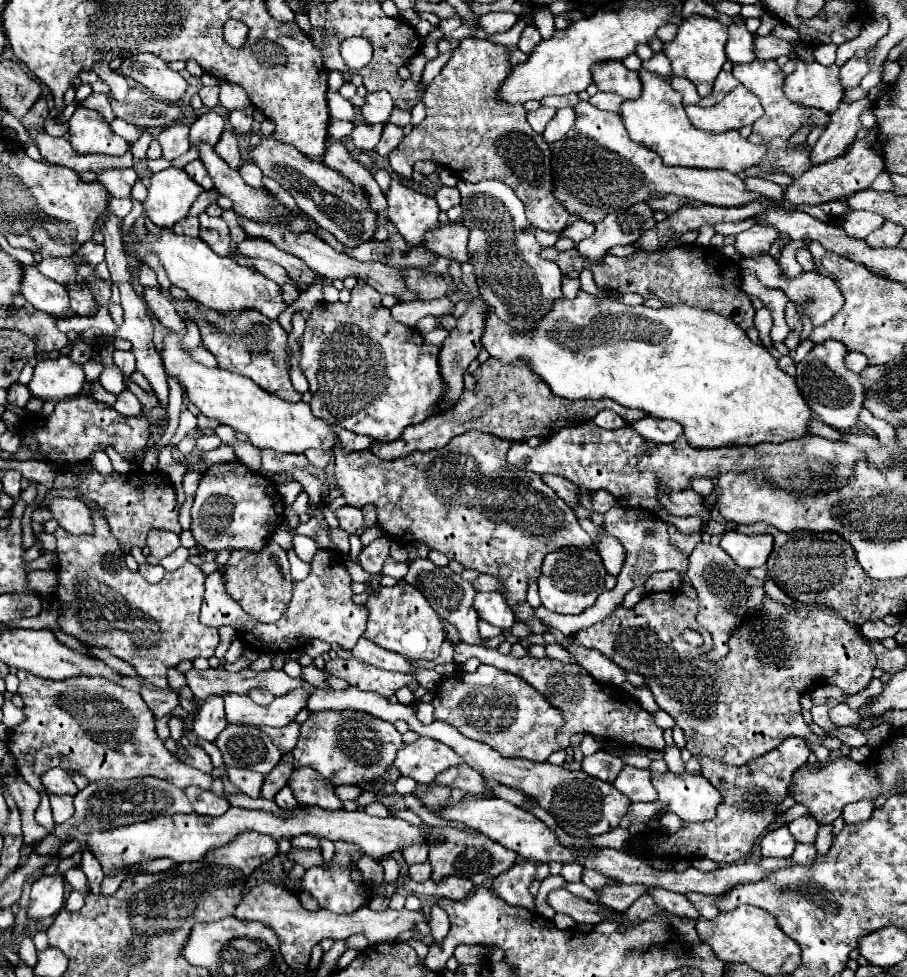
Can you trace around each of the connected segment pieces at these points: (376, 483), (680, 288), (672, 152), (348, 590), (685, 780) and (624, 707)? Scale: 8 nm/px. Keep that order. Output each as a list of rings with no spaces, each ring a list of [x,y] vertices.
[[[468,431],[464,435],[458,435],[454,437],[446,447],[442,449],[432,449],[432,451],[416,451],[414,455],[406,455],[406,457],[400,457],[400,459],[390,459],[390,461],[382,461],[380,457],[372,455],[370,449],[364,449],[364,451],[348,451],[344,453],[344,449],[340,447],[340,441],[336,439],[336,445],[334,445],[334,457],[336,457],[336,471],[334,471],[334,477],[336,477],[336,487],[342,489],[342,495],[346,497],[348,505],[354,505],[354,507],[364,507],[364,505],[376,505],[376,511],[378,511],[378,523],[382,525],[384,533],[388,533],[392,539],[396,539],[396,543],[400,545],[408,545],[410,541],[424,541],[430,545],[430,549],[436,549],[440,553],[444,553],[448,559],[454,559],[458,563],[462,563],[466,569],[478,569],[480,573],[490,573],[494,577],[498,577],[504,587],[506,587],[506,601],[508,605],[514,605],[514,603],[520,603],[526,599],[526,591],[528,591],[528,581],[530,579],[538,579],[540,575],[540,567],[542,567],[542,561],[546,557],[546,553],[550,551],[556,551],[556,549],[562,549],[562,547],[588,547],[588,549],[594,549],[594,543],[590,539],[590,535],[578,525],[578,519],[574,515],[574,511],[540,479],[540,475],[536,473],[530,473],[530,471],[522,471],[522,469],[514,469],[506,463],[506,451],[508,447],[512,445],[512,441],[508,439],[500,439],[500,437],[494,437],[494,435],[488,435],[488,433],[480,433],[480,431]]]
[[[680,245],[672,249],[660,249],[654,253],[638,251],[630,257],[616,257],[606,255],[600,263],[590,263],[578,255],[576,249],[570,251],[556,251],[542,249],[540,253],[544,259],[554,261],[562,273],[566,271],[580,271],[590,269],[594,273],[594,281],[598,289],[602,291],[618,291],[618,293],[638,293],[642,297],[658,297],[664,301],[664,305],[674,303],[686,303],[692,307],[714,311],[726,319],[732,319],[740,329],[748,331],[754,327],[752,323],[752,305],[742,291],[742,273],[734,261],[728,257],[722,259],[722,255],[716,249],[704,249],[700,245]]]
[[[642,69],[640,79],[642,79],[642,95],[634,101],[624,101],[620,115],[630,133],[630,139],[656,151],[662,157],[664,165],[694,167],[694,169],[726,169],[732,173],[742,173],[748,167],[758,165],[760,159],[766,155],[768,147],[764,147],[764,143],[762,145],[748,143],[748,139],[742,137],[738,131],[726,131],[726,133],[698,131],[684,113],[682,95],[668,85],[666,77]]]
[[[318,545],[318,551],[310,563],[310,575],[304,581],[294,581],[292,601],[288,611],[276,623],[256,623],[256,619],[248,617],[244,609],[224,591],[224,573],[214,571],[206,577],[206,593],[202,601],[200,621],[212,627],[230,625],[250,643],[252,647],[264,653],[278,653],[278,651],[294,651],[306,645],[310,639],[322,639],[330,645],[340,645],[344,649],[352,649],[360,635],[364,633],[368,621],[366,605],[354,603],[352,579],[344,565],[344,557],[332,549]]]
[[[652,771],[652,785],[656,785],[656,791],[658,791],[658,799],[656,801],[648,801],[648,803],[638,803],[634,805],[634,813],[638,819],[632,821],[630,825],[630,835],[638,835],[644,831],[644,823],[658,815],[660,811],[674,811],[682,821],[708,821],[716,815],[716,805],[720,803],[720,793],[710,785],[710,781],[702,775],[692,775],[692,773],[682,773],[682,775],[672,775],[672,771],[666,771],[666,773],[656,773]]]
[[[466,643],[454,645],[454,663],[456,665],[466,663],[470,657],[478,657],[480,663],[486,663],[486,665],[492,665],[492,667],[498,667],[502,671],[522,677],[524,681],[532,683],[532,687],[538,689],[548,699],[548,703],[562,709],[564,719],[566,719],[566,723],[558,735],[558,743],[562,747],[568,747],[568,739],[574,733],[594,733],[616,745],[638,745],[638,747],[654,749],[654,751],[662,751],[666,745],[666,741],[662,737],[662,729],[654,723],[652,715],[646,713],[632,699],[630,693],[626,693],[620,687],[596,683],[584,669],[580,669],[576,665],[566,665],[562,661],[548,659],[548,657],[536,659],[532,655],[516,659],[512,655],[502,655],[498,649],[490,649],[484,645],[480,645],[480,647],[472,647]]]

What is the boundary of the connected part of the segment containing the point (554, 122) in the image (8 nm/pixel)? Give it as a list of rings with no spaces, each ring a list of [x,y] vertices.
[[[564,107],[564,109],[558,109],[554,119],[550,119],[550,123],[546,125],[544,129],[544,139],[548,143],[554,143],[554,141],[560,141],[564,139],[564,135],[570,131],[570,127],[574,125],[574,109],[570,107]]]

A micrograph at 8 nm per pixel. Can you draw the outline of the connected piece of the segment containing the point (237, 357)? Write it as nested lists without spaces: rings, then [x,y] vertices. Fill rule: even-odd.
[[[178,299],[178,301],[184,305],[188,321],[192,321],[200,329],[204,347],[216,357],[220,367],[250,377],[264,391],[274,393],[284,401],[296,403],[302,399],[302,395],[292,389],[290,377],[286,373],[286,337],[288,337],[288,333],[282,329],[282,325],[278,321],[264,317],[256,309],[218,313],[214,309],[200,305],[194,299]]]

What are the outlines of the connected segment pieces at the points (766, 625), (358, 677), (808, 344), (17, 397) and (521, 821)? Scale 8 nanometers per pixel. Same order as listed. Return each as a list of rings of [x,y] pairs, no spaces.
[[[680,589],[648,593],[632,609],[620,605],[600,623],[594,623],[592,627],[580,629],[578,633],[566,637],[572,643],[600,651],[604,657],[608,657],[626,671],[638,671],[646,679],[646,685],[650,687],[658,707],[672,715],[676,725],[684,731],[686,747],[696,757],[708,755],[724,759],[730,765],[744,765],[748,759],[760,757],[776,749],[786,737],[792,735],[804,737],[808,743],[820,745],[822,739],[802,719],[798,699],[808,691],[808,687],[818,683],[832,683],[840,687],[846,695],[856,695],[864,687],[868,687],[872,679],[876,657],[868,645],[868,639],[862,635],[858,625],[848,623],[840,615],[840,611],[832,607],[824,607],[818,603],[796,603],[796,607],[790,607],[772,599],[770,595],[764,595],[764,607],[744,619],[744,623],[740,623],[736,631],[732,631],[728,639],[730,653],[722,661],[684,665],[684,657],[672,655],[672,649],[680,651],[680,647],[676,649],[674,645],[678,645],[676,641],[682,639],[682,629],[690,627],[690,623],[696,623],[696,613],[698,599],[690,599]]]
[[[354,657],[350,659],[330,659],[324,667],[334,677],[346,679],[352,687],[360,691],[374,691],[382,697],[392,697],[398,689],[408,687],[416,679],[412,675],[402,675],[402,673],[392,673],[384,671],[378,667],[372,667],[364,661],[358,661]]]
[[[806,339],[804,341],[801,341],[793,351],[790,350],[789,354],[792,359],[796,359],[793,361],[795,363],[798,363],[808,355],[813,347],[814,344],[812,343],[812,341],[810,341],[810,339]]]
[[[12,383],[12,387],[8,389],[8,403],[10,405],[16,405],[16,407],[24,407],[26,401],[30,399],[30,391],[26,385],[22,383]]]
[[[470,799],[470,801],[458,801],[454,805],[448,805],[440,811],[434,811],[438,817],[446,821],[456,821],[462,823],[492,841],[498,841],[500,845],[516,851],[520,857],[532,863],[550,863],[550,861],[560,861],[560,863],[572,863],[572,851],[566,849],[540,819],[536,819],[532,813],[504,801],[504,799]]]

